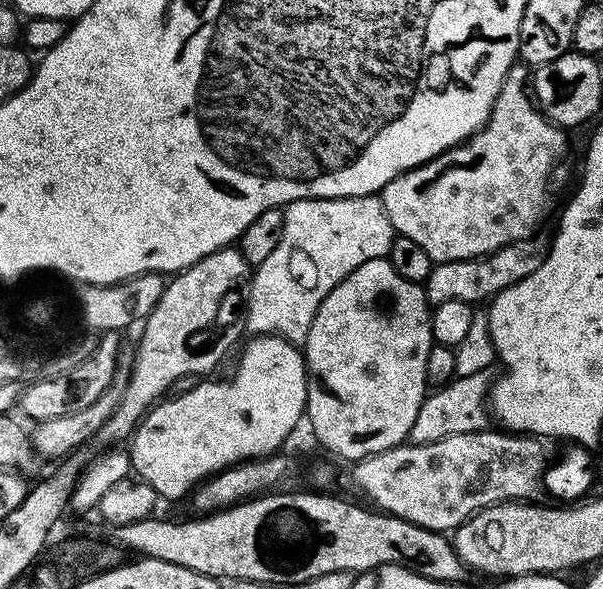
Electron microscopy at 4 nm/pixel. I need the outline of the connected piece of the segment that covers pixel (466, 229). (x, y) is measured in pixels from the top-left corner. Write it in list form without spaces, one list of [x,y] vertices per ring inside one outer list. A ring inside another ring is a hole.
[[[512,66],[507,72],[507,78],[504,80],[497,98],[493,102],[487,123],[478,132],[473,133],[470,140],[457,144],[453,148],[448,148],[440,156],[435,156],[432,160],[426,160],[424,164],[418,164],[417,167],[402,172],[400,176],[393,178],[384,186],[381,199],[385,214],[391,225],[394,226],[396,233],[417,242],[421,246],[421,250],[425,250],[425,254],[429,254],[429,258],[435,264],[457,262],[458,260],[476,260],[479,256],[487,256],[491,252],[501,250],[507,244],[512,244],[518,240],[530,240],[538,233],[535,231],[542,226],[543,219],[546,218],[547,211],[551,208],[551,196],[547,193],[547,179],[551,176],[551,167],[567,152],[567,136],[568,133],[564,129],[560,128],[558,124],[551,123],[539,111],[532,93],[529,91],[528,69],[523,66]]]

